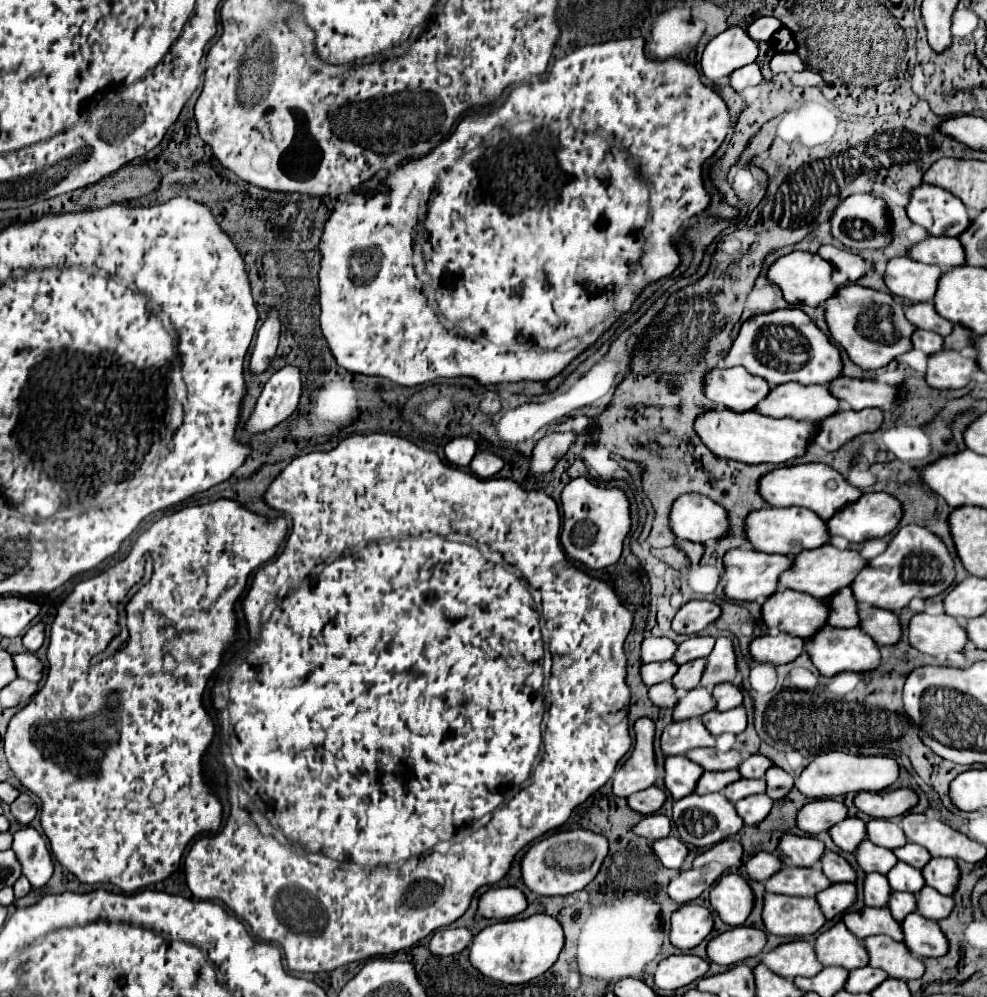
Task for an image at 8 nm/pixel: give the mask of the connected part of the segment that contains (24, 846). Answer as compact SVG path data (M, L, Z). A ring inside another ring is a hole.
M23 827L13 833L11 849L29 883L33 887L43 887L53 875L53 861L45 839L33 827Z

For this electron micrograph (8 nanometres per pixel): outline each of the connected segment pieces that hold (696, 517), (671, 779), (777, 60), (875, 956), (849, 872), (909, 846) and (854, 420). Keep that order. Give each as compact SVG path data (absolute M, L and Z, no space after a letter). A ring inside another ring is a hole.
M699 493L677 497L669 511L669 527L677 539L707 543L725 535L727 525L725 509Z
M665 757L663 761L665 769L665 789L671 793L673 799L681 799L683 795L691 795L697 779L701 777L703 769L697 767L697 763L689 761L687 757Z
M775 53L769 61L769 67L773 73L795 73L805 69L803 61L795 53Z
M885 935L865 937L863 945L869 953L869 965L883 969L895 979L919 979L925 973L921 959L917 959L901 941L889 939Z
M825 851L821 857L821 871L823 875L833 881L833 883L841 883L841 881L855 881L855 871L851 869L851 865L833 851Z
M905 843L903 847L893 849L893 853L895 853L895 857L897 857L899 861L909 863L909 865L913 865L913 867L917 867L917 869L921 869L921 867L931 859L929 851L925 851L925 849L923 849L921 845L917 845L917 843Z
M841 409L819 421L813 445L823 447L825 451L835 451L855 435L879 429L881 421L883 421L881 409L861 409L861 411Z

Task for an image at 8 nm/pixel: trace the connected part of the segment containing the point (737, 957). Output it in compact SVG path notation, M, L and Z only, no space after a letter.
M733 927L707 943L707 957L719 965L733 965L757 955L765 945L765 933L755 927Z

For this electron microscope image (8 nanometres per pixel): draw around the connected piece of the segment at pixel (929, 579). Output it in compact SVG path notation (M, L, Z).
M905 525L897 531L887 549L871 559L869 565L865 565L865 569L853 579L851 591L857 601L893 611L903 609L913 597L925 599L941 595L955 583L953 559L941 539L935 539L935 535L925 531L925 527Z

